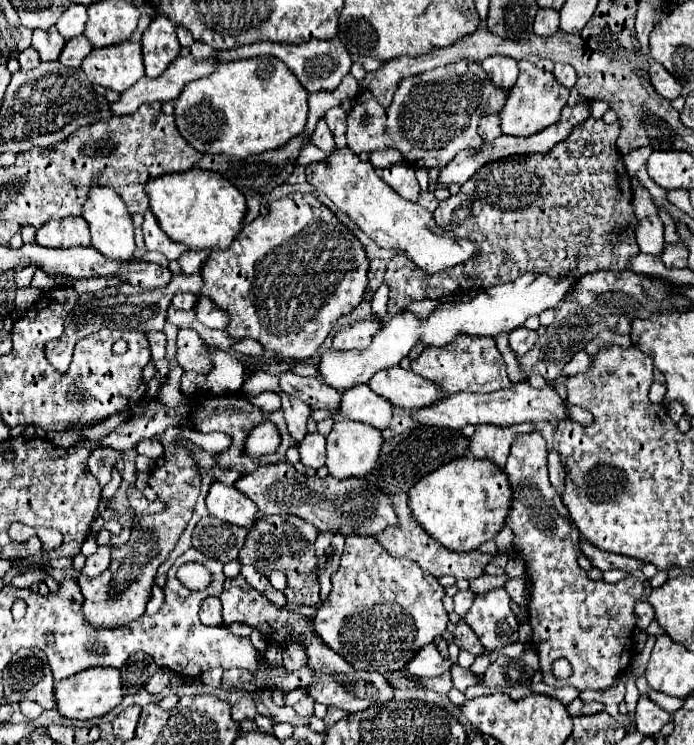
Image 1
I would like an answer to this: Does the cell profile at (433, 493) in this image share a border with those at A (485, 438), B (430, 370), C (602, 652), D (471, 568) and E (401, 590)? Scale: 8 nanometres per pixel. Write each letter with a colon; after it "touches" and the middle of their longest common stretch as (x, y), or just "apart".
A: touches (488, 460)
B: apart
C: touches (511, 494)
D: touches (430, 535)
E: apart

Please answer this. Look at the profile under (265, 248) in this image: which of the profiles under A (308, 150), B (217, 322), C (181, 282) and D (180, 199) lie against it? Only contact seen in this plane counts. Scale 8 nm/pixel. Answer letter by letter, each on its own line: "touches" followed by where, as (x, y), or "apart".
A: apart
B: touches (218, 307)
C: touches (203, 281)
D: touches (230, 243)

